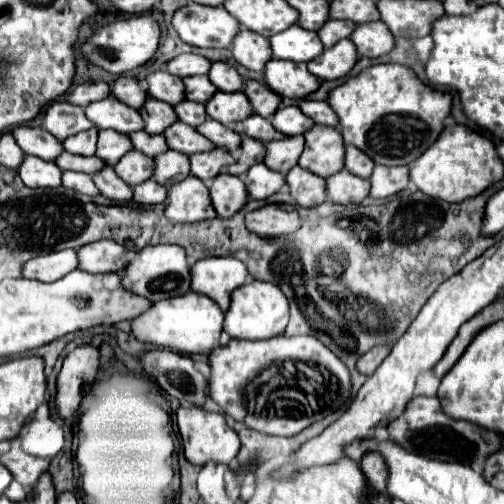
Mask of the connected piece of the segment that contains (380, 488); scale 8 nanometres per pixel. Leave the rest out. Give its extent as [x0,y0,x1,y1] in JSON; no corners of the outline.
[360,452,388,492]

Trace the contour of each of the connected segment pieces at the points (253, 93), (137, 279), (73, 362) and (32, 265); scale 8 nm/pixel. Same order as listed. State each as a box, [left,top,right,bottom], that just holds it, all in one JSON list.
[[244,80,282,118],[124,244,192,302],[56,344,100,418],[24,248,78,282]]

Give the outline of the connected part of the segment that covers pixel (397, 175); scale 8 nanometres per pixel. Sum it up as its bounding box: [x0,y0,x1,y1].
[370,166,408,198]

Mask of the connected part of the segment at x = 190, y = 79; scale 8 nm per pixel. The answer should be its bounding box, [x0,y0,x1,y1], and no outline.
[182,76,218,104]

